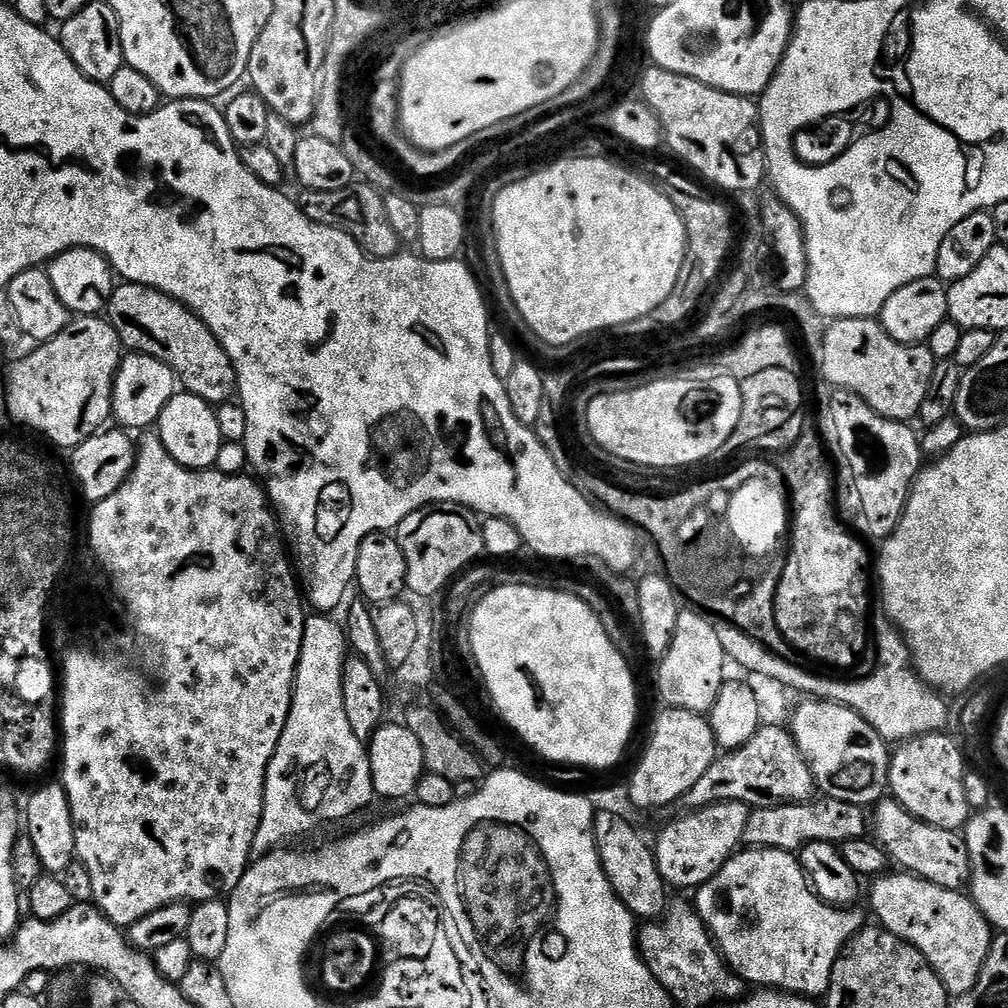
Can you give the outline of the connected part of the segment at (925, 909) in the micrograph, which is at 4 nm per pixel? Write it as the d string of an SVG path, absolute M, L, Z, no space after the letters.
M885 874L873 879L872 912L877 916L879 927L890 934L902 938L910 946L914 946L930 962L930 966L938 974L938 978L946 986L949 997L955 998L974 990L974 982L978 982L978 974L982 974L982 966L988 957L988 951L994 939L994 929L988 923L971 895L963 891L946 890L942 886L934 886L934 882L924 880L921 876Z

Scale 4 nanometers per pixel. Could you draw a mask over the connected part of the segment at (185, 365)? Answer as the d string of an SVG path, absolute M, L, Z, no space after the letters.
M120 282L112 289L112 297L108 299L106 319L114 326L121 345L133 353L158 358L176 376L182 385L183 391L202 398L206 403L219 406L229 403L237 395L236 371L218 338L193 314L185 304L179 304L173 296L159 292L157 288L147 288L145 284Z

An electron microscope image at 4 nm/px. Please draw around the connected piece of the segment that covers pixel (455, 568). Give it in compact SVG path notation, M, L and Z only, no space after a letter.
M437 504L414 510L414 514L410 514L395 528L394 535L398 546L402 546L402 558L406 558L407 591L416 596L432 596L435 592L442 591L467 564L472 564L484 556L477 513L460 504Z

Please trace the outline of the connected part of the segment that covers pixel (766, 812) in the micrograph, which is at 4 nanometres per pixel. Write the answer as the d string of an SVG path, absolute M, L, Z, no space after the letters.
M828 797L816 798L805 804L775 804L752 808L744 827L743 843L748 848L773 848L799 853L814 841L841 845L846 841L863 839L868 832L868 816L861 805Z

